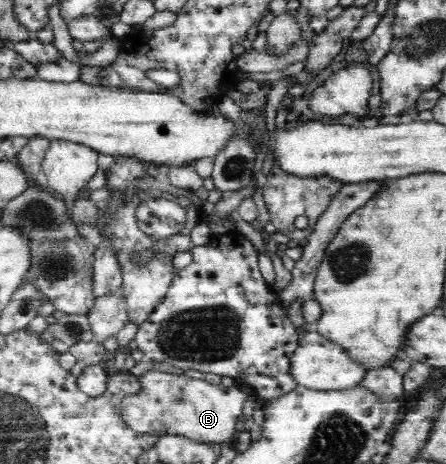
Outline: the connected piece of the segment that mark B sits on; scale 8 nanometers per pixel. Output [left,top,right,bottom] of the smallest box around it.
[122,370,253,446]

